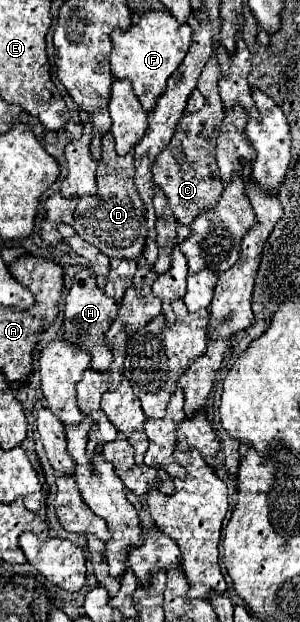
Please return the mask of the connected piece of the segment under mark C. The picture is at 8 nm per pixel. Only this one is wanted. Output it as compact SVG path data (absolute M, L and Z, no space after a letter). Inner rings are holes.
M211 56L203 68L205 106L199 112L185 112L181 116L179 130L171 138L171 144L167 144L167 148L163 148L163 152L155 158L155 164L151 168L153 182L163 188L169 208L173 210L177 222L185 224L185 226L189 226L201 210L211 208L223 192L223 182L219 178L219 170L217 170L215 154L213 154L215 140L219 136L221 122L223 122L223 102L221 102L221 96L217 90L219 76L221 76L221 68L217 64L217 58Z

